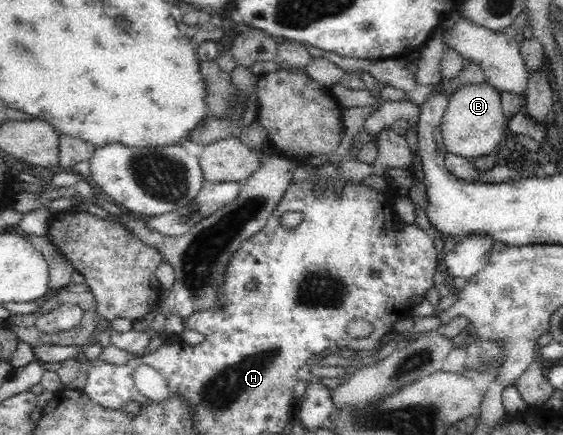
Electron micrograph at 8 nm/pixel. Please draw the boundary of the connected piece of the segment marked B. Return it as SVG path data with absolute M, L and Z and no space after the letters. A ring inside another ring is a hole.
M486 84L461 86L460 90L451 96L440 126L440 135L447 153L472 161L474 158L490 156L497 152L506 126L499 93L491 85Z

